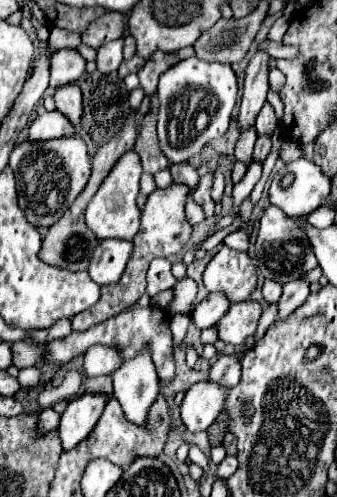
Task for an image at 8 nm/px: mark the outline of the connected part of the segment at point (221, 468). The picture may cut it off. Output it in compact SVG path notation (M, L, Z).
M227 456L219 466L217 466L217 478L227 480L229 476L233 476L233 472L237 470L237 458L235 456Z

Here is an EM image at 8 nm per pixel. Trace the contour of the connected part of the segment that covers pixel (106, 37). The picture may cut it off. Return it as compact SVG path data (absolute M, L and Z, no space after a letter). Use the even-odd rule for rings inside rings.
M105 12L101 18L89 24L89 28L81 34L81 38L83 44L99 48L105 42L121 38L123 32L125 32L125 16L121 12Z

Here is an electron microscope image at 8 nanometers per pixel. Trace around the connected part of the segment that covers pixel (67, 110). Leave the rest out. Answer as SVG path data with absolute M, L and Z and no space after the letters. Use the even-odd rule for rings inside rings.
M67 84L57 88L55 106L75 124L75 128L79 128L83 116L83 102L81 102L81 88L77 84Z

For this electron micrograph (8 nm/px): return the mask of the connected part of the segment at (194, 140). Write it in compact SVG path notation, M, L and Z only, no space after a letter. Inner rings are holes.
M187 58L165 70L157 86L159 112L157 112L157 136L159 148L171 164L187 162L207 142L225 134L231 112L237 98L237 78L229 64L203 62L199 58ZM199 110L209 112L209 124L203 130L195 130L195 116Z

